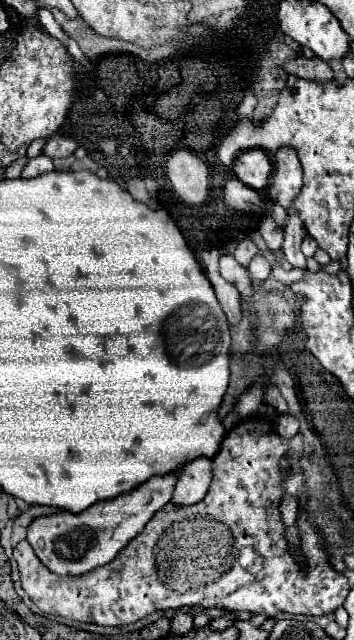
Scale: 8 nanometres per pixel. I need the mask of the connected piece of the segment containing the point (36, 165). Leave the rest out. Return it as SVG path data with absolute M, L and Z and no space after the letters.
M39 155L39 157L27 161L27 165L25 165L25 169L23 169L23 177L29 179L29 177L43 175L43 173L47 173L47 171L53 171L53 163L51 163L49 157Z

